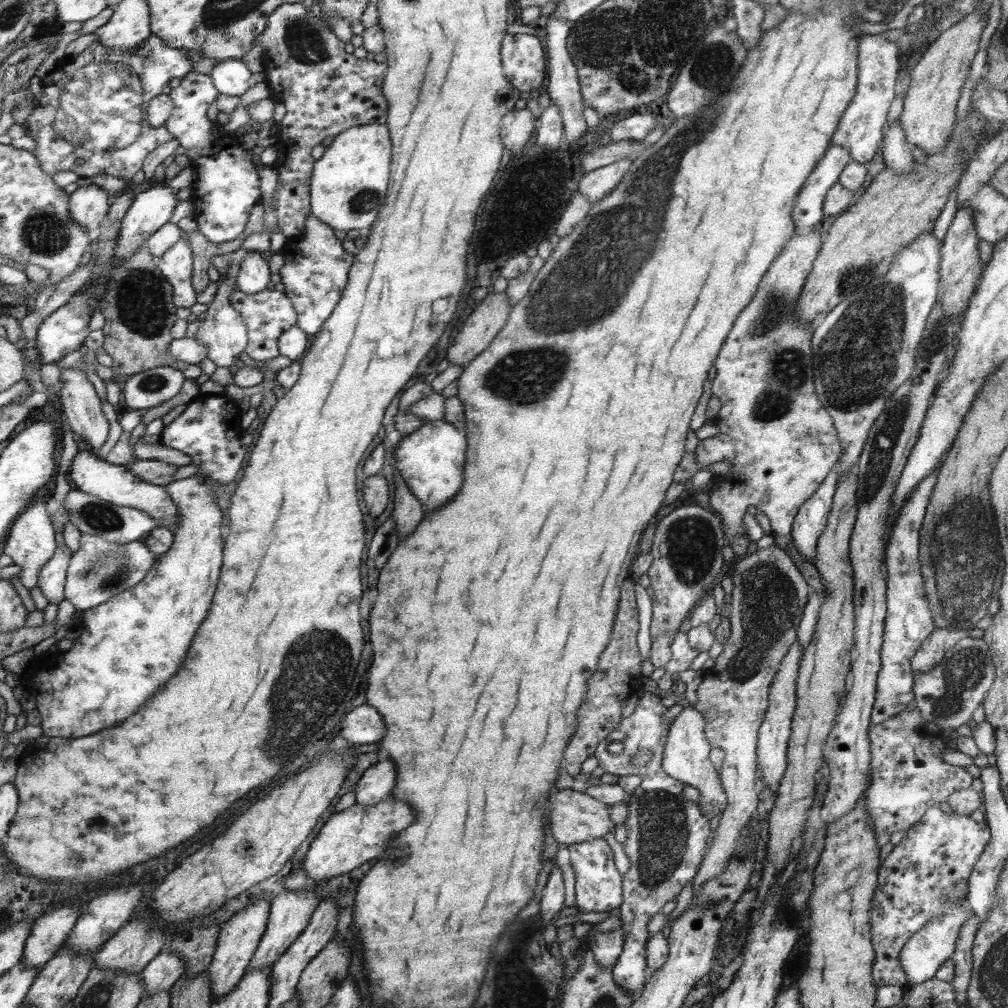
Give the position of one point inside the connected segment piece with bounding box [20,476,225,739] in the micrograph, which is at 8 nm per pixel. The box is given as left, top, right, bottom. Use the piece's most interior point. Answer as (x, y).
(131, 645)

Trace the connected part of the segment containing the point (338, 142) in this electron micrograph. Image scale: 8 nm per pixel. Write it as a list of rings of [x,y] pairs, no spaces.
[[[366,124],[361,127],[352,127],[336,136],[334,142],[326,147],[323,157],[314,164],[312,186],[309,190],[312,194],[312,214],[318,217],[318,220],[325,221],[326,224],[330,225],[330,228],[344,231],[360,230],[363,234],[368,234],[373,223],[377,220],[389,190],[392,148],[390,128],[386,124]]]

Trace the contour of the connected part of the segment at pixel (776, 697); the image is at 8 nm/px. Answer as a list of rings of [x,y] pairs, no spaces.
[[[795,640],[786,656],[779,664],[779,669],[769,690],[769,707],[766,716],[759,728],[756,756],[762,772],[760,778],[764,779],[767,788],[774,794],[778,791],[782,777],[787,769],[787,746],[791,735],[791,720],[796,708],[796,677],[800,666],[804,648]]]

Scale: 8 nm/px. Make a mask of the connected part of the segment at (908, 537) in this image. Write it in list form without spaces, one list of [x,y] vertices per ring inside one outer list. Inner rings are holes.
[[[938,465],[928,476],[925,476],[906,497],[900,507],[899,515],[886,540],[883,557],[884,571],[887,580],[886,602],[887,613],[883,643],[881,646],[881,667],[877,676],[875,703],[871,712],[871,724],[880,724],[893,715],[906,710],[914,703],[913,668],[911,658],[919,650],[920,645],[936,629],[933,612],[929,600],[924,594],[924,579],[919,561],[920,529],[925,512],[932,496],[939,473]]]

